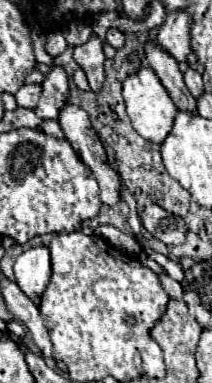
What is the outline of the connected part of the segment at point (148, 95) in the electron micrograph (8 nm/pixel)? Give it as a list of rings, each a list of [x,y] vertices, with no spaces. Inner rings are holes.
[[[142,65],[134,75],[126,77],[126,81],[122,83],[122,97],[126,101],[126,113],[132,121],[132,127],[144,137],[150,139],[154,143],[162,143],[162,139],[166,139],[166,135],[170,133],[170,127],[174,125],[174,115],[176,115],[176,105],[170,99],[166,87],[160,83],[158,75],[152,71],[152,67]]]

